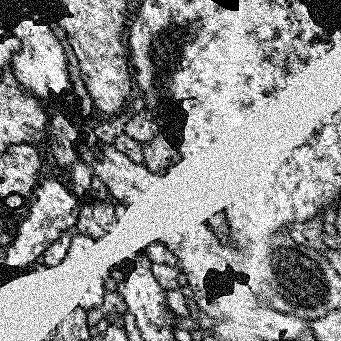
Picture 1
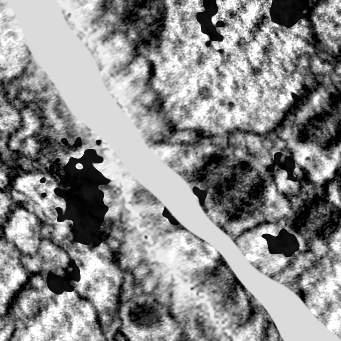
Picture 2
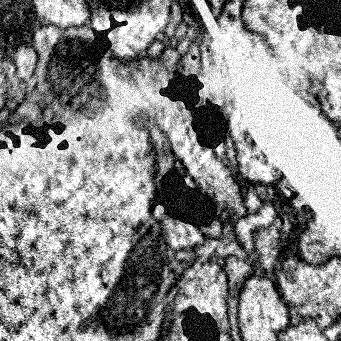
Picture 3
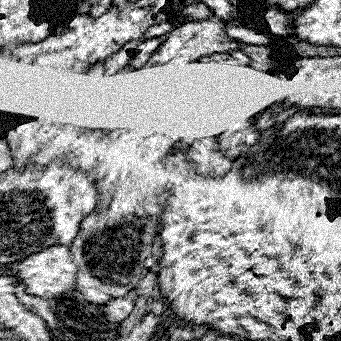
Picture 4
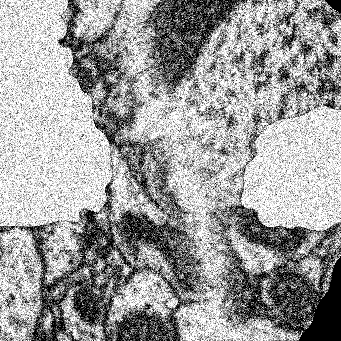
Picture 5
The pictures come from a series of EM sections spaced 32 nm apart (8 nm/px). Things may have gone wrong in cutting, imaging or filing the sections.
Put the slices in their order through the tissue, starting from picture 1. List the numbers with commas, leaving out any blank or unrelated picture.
1, 4, 3, 2, 5

